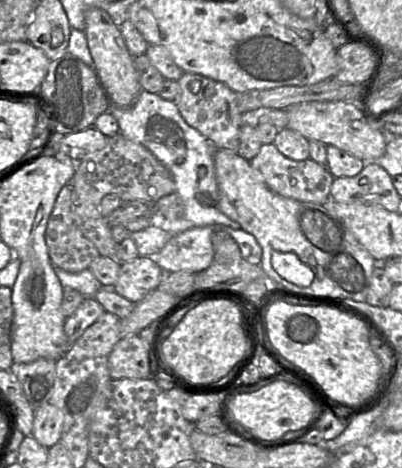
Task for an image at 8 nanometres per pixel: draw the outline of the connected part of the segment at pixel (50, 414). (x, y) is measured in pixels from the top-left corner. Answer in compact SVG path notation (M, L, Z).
M47 403L35 411L32 437L49 449L60 441L63 423L62 411Z

